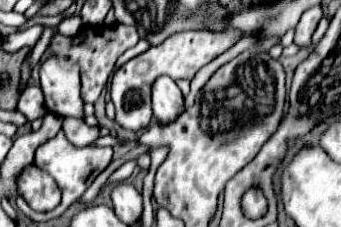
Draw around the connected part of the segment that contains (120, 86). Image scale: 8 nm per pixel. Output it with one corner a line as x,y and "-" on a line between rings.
229,29
227,33
211,33
211,31
185,31
165,39
159,47
149,47
147,53
127,61
121,69
115,71
111,79
111,99
115,103
115,121
129,131
143,131
151,123
151,81
161,75
169,75
171,79
193,79
195,73
225,53
239,41
239,33

